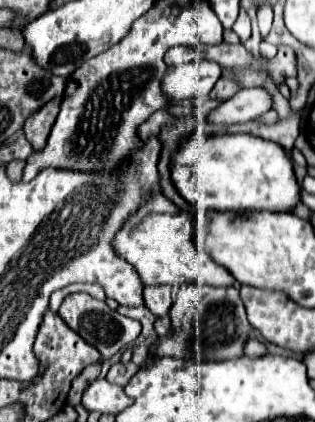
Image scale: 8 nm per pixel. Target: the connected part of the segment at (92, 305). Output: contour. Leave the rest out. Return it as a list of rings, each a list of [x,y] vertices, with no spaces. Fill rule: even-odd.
[[[69,294],[69,298],[65,298],[61,308],[59,308],[59,316],[67,322],[67,326],[71,330],[75,330],[85,342],[89,342],[91,346],[95,346],[101,352],[99,364],[103,364],[113,354],[117,354],[127,344],[131,344],[139,336],[139,332],[141,332],[141,324],[137,320],[121,316],[119,312],[111,310],[105,302],[95,300],[89,294]]]

